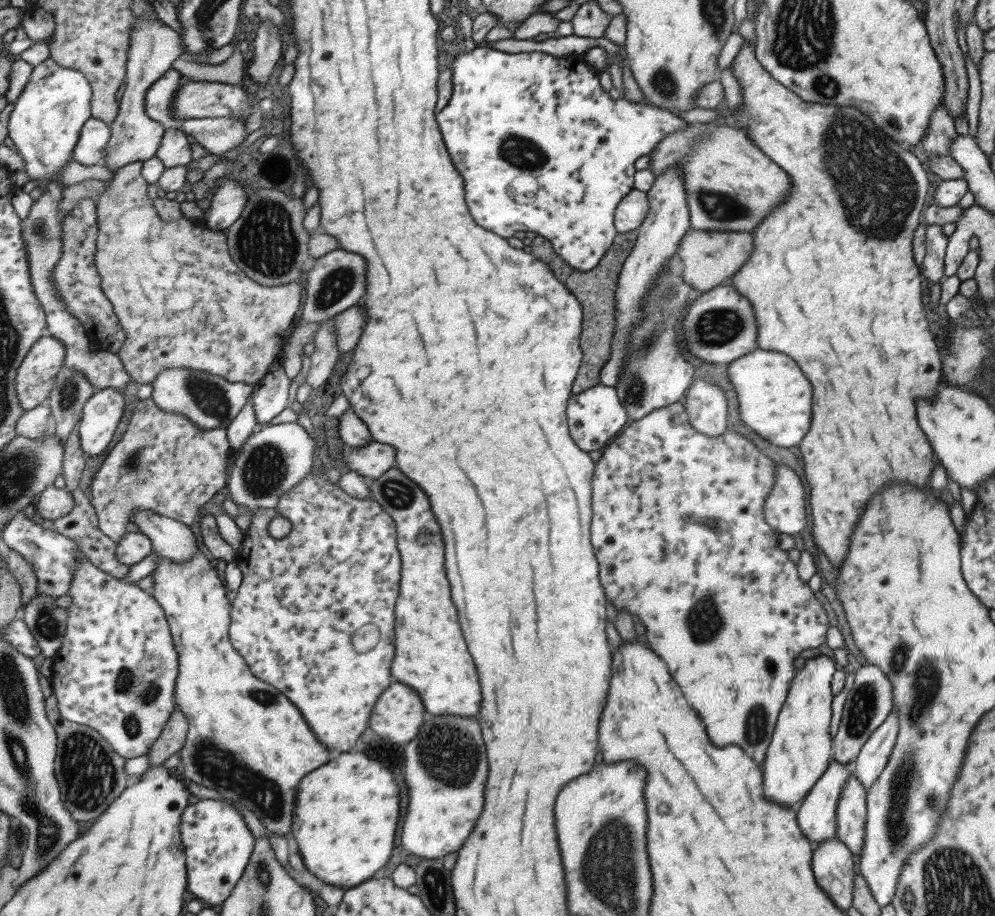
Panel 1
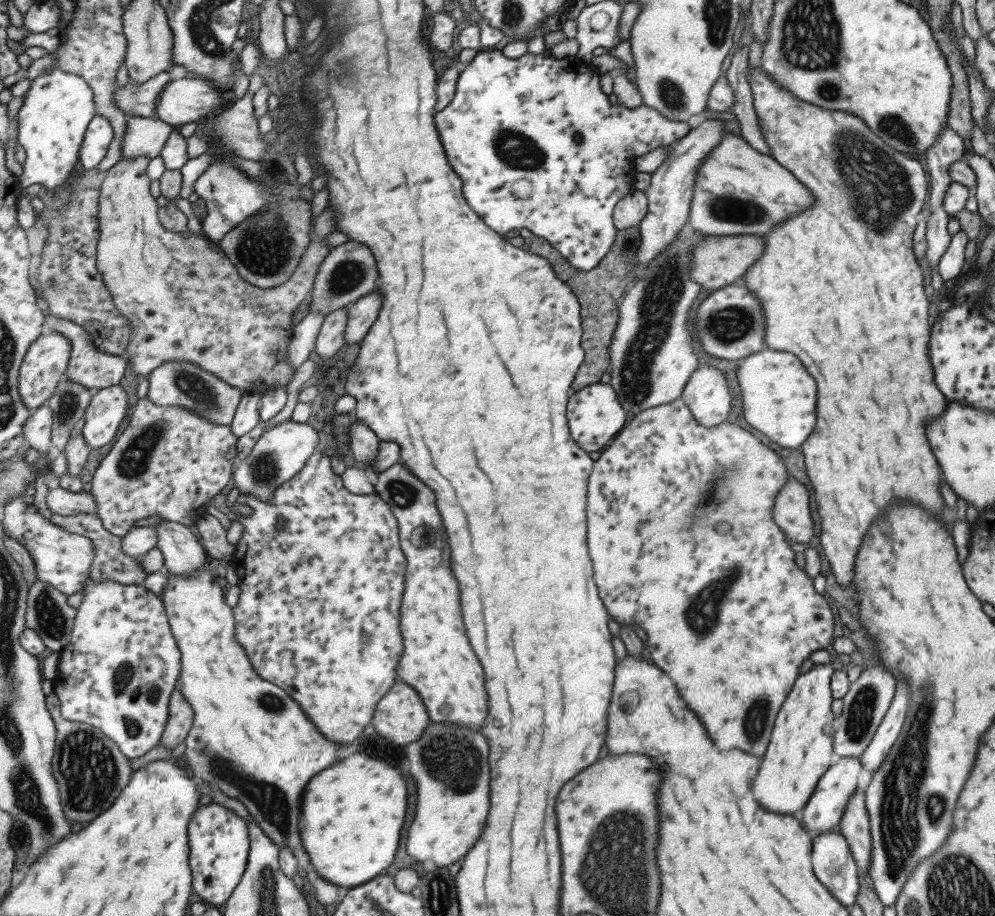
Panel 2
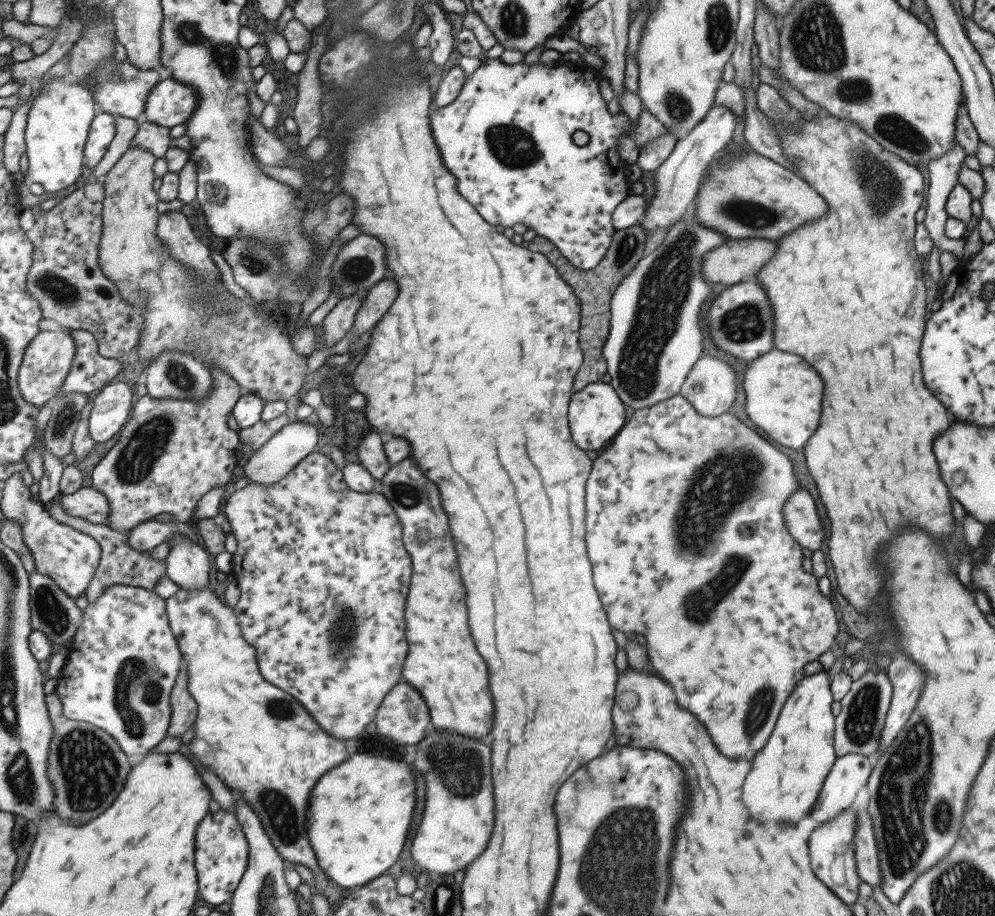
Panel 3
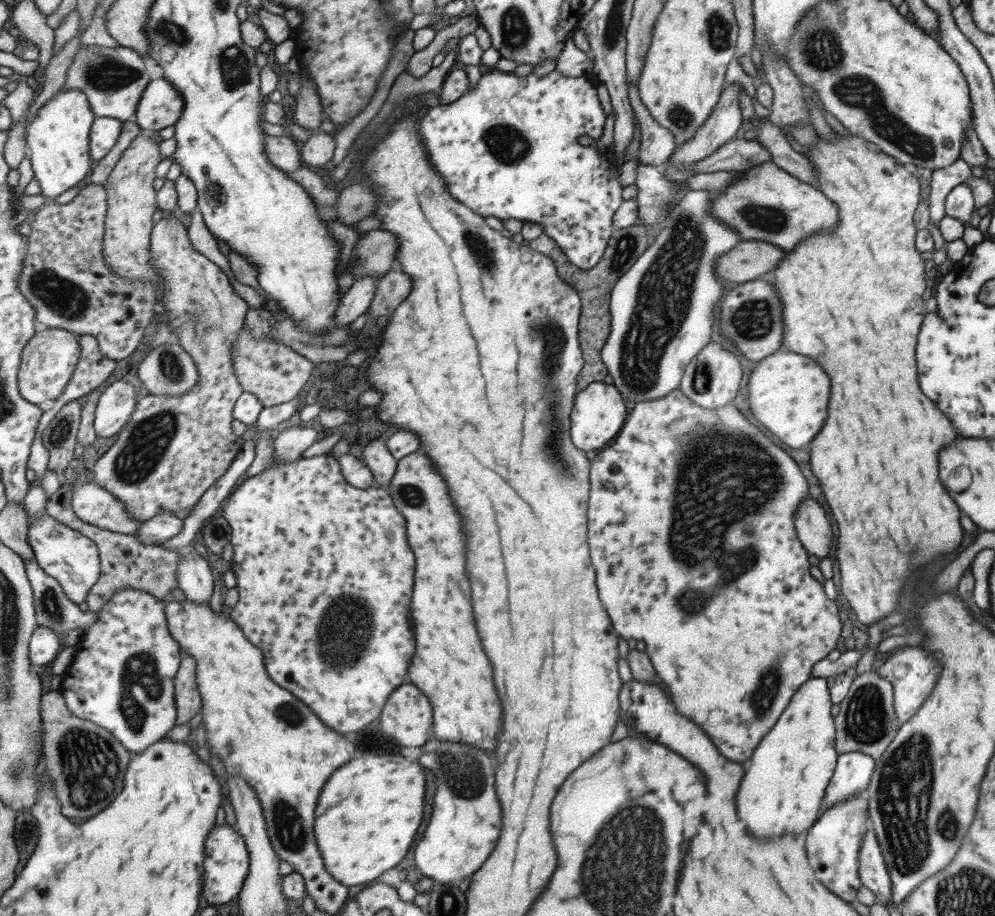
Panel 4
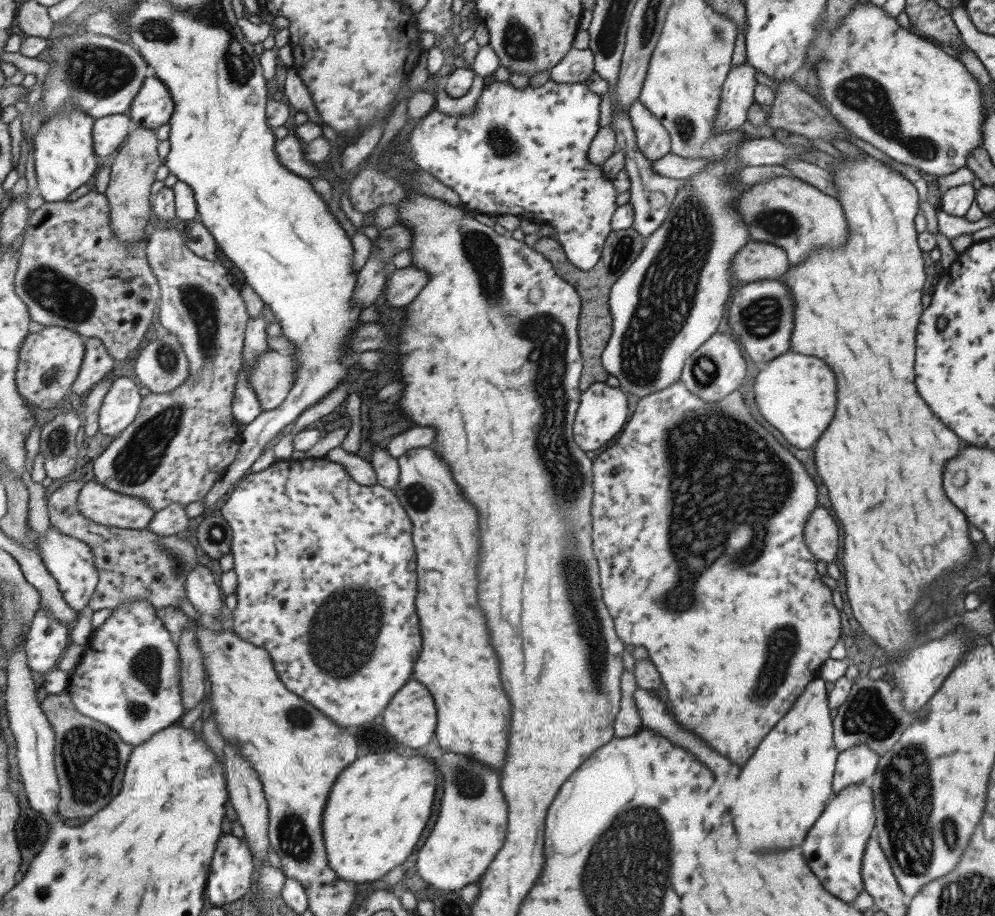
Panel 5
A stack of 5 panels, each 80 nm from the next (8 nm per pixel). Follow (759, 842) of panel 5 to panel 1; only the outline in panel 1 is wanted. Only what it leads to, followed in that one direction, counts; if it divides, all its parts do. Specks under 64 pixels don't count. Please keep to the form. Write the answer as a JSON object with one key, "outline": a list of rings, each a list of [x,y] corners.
{"outline":[[[820,654],[808,658],[801,668],[795,670],[789,682],[786,698],[781,706],[764,762],[759,772],[763,772],[763,794],[771,802],[789,808],[799,802],[827,769],[832,760],[829,726],[831,722],[830,703],[832,695],[830,680],[837,665],[830,657]]]}

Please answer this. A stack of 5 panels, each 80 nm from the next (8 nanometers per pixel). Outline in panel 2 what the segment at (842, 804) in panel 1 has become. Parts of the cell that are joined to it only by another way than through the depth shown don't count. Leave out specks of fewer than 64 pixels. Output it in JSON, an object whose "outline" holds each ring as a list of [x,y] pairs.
{"outline":[[[855,789],[838,822],[839,832],[844,836],[856,867],[868,874],[870,859],[870,835],[868,814],[864,807],[864,794]]]}

